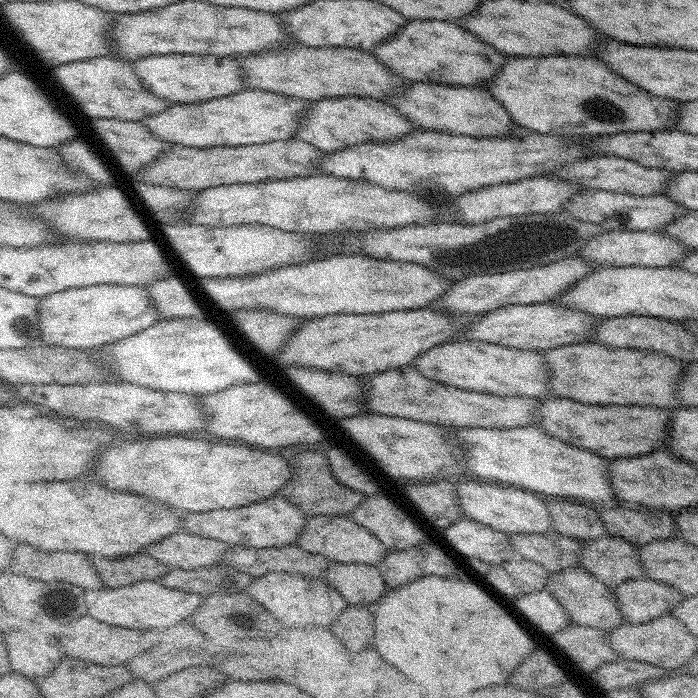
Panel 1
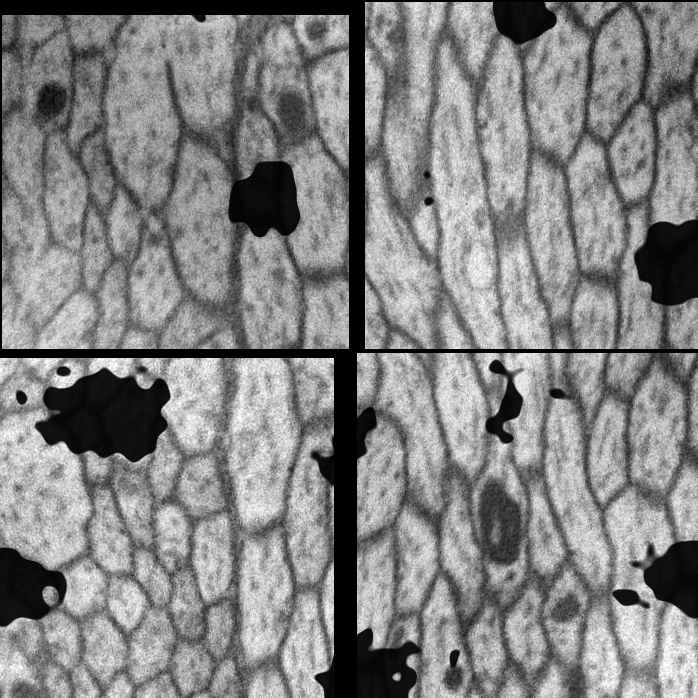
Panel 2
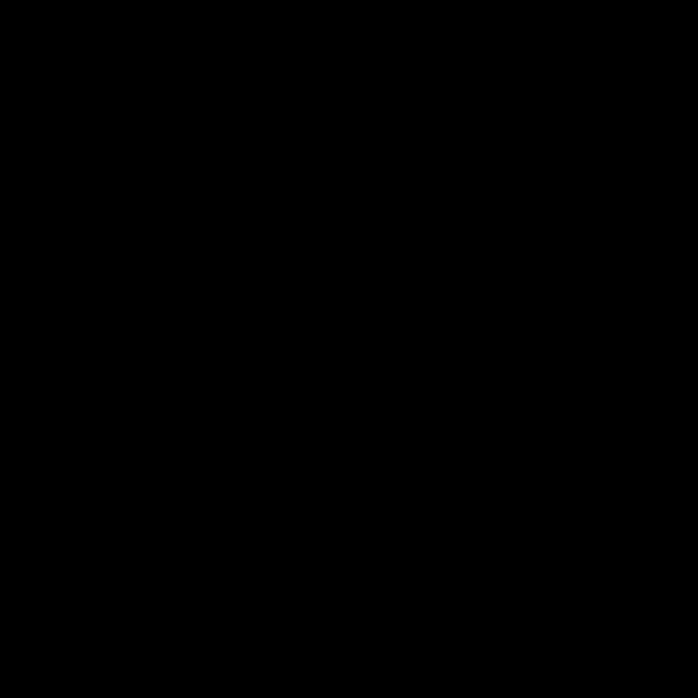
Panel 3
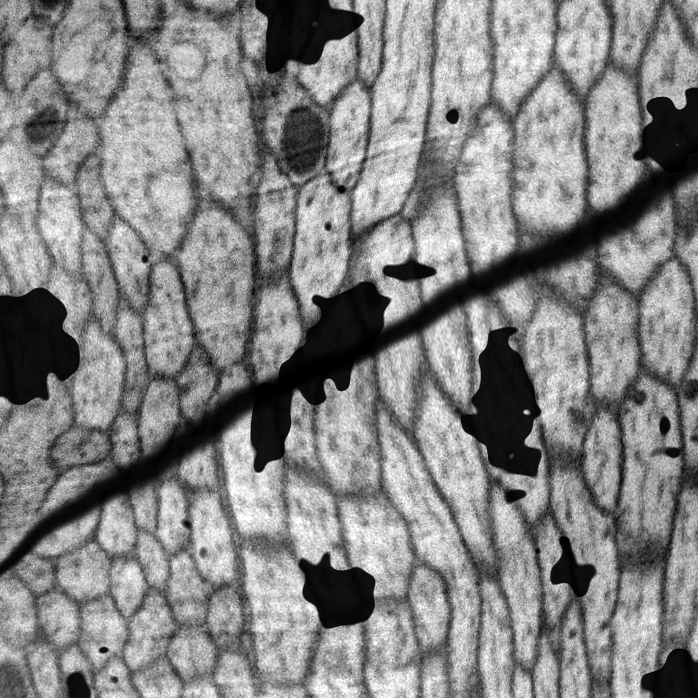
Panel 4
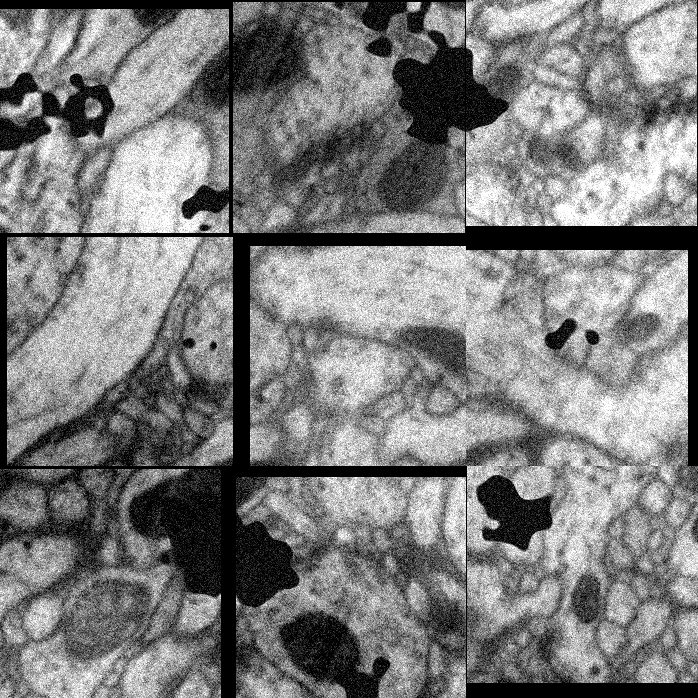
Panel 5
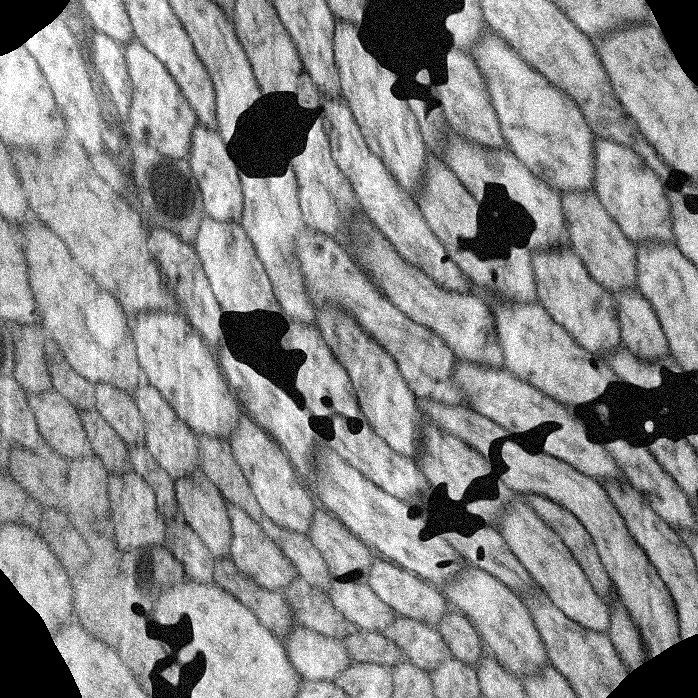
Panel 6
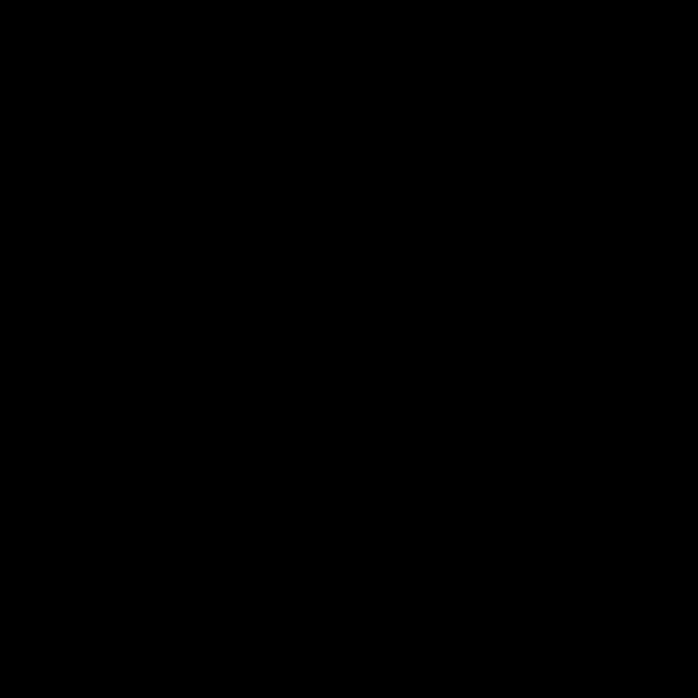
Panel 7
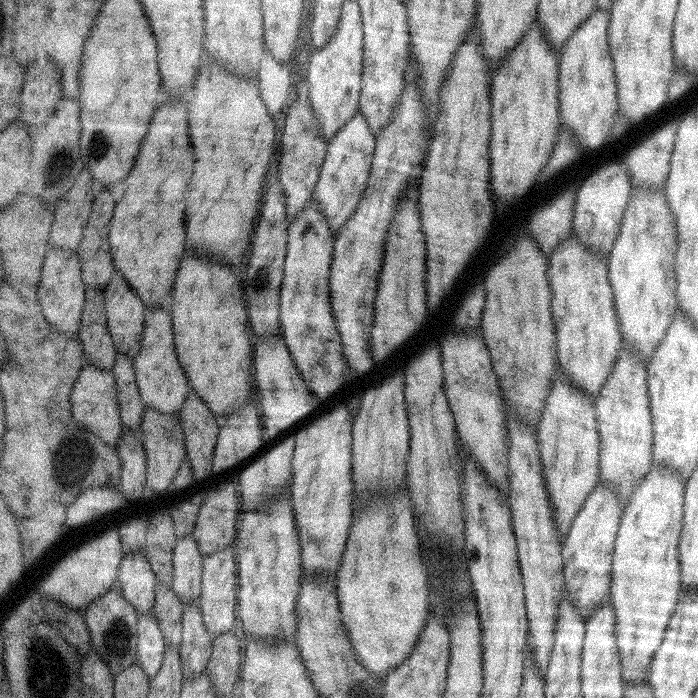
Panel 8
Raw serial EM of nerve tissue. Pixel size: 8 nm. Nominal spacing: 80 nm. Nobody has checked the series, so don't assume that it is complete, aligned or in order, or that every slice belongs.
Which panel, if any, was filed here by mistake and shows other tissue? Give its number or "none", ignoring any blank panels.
5

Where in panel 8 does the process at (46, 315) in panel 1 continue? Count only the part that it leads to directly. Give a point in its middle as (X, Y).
(344, 179)

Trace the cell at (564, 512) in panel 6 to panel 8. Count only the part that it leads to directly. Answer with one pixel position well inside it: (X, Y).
(415, 694)

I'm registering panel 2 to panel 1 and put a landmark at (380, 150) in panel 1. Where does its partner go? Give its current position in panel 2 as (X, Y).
(570, 362)

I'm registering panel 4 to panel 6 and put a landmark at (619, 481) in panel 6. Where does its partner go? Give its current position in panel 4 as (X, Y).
(504, 613)

